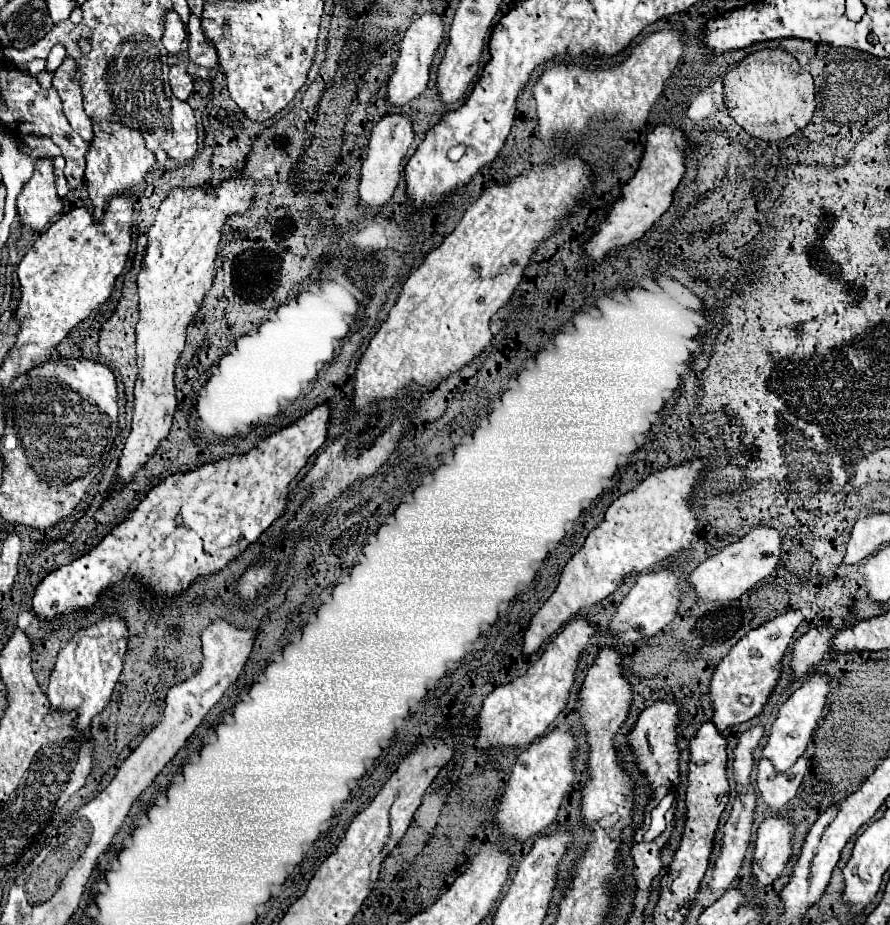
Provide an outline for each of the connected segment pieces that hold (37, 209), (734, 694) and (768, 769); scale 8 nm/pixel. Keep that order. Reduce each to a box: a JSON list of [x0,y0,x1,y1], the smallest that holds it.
[[17,158,63,232],[709,610,803,732],[757,756,807,810]]

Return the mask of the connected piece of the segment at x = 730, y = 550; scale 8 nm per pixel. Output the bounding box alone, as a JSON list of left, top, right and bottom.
[687,528,781,604]

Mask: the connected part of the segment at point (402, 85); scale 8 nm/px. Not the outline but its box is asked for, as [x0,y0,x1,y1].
[387,12,443,108]

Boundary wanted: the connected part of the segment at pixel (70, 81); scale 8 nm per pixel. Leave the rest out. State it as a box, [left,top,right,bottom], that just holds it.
[53,56,95,142]

